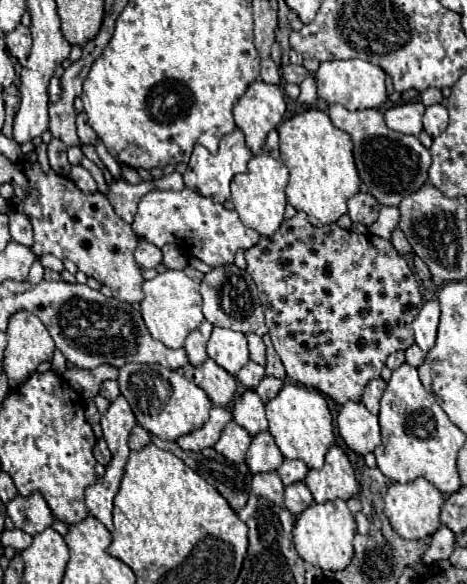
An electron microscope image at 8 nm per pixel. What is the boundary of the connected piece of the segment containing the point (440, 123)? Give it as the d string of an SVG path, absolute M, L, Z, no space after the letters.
M441 103L429 105L429 107L425 109L423 129L425 129L431 137L437 137L439 133L443 133L443 129L447 127L447 123L449 123L449 115L447 115L447 109L445 109Z

